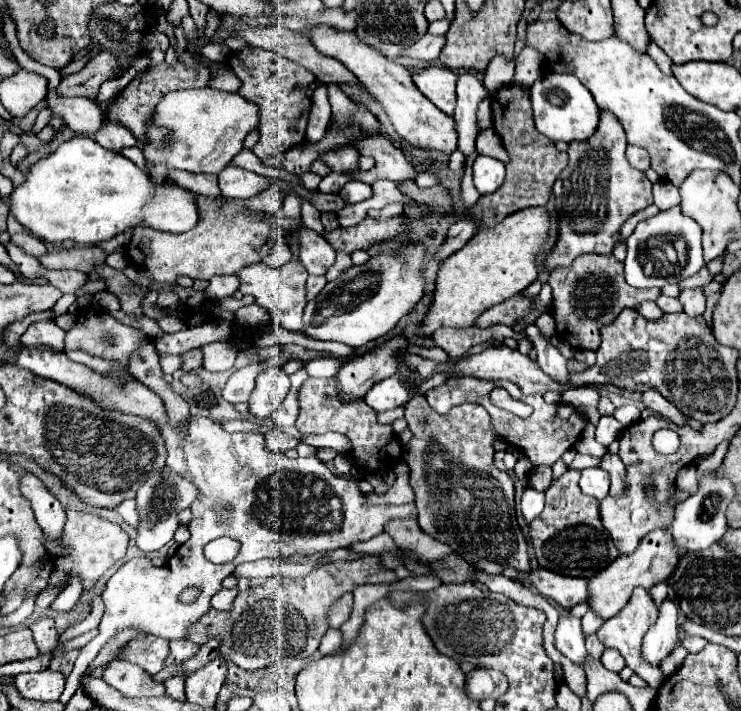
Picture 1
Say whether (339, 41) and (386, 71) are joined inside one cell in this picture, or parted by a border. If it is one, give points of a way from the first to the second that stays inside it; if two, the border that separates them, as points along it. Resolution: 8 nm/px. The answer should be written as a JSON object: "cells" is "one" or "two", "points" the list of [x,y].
{"cells":"one","points":[[363,62]]}

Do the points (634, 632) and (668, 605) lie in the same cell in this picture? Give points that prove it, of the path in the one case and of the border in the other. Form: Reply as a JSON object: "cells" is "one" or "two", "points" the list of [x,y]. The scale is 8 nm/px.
{"cells":"two","points":[[645,658],[641,657],[643,639],[650,626],[656,621],[659,607]]}

